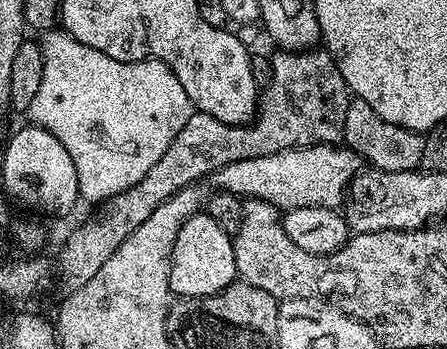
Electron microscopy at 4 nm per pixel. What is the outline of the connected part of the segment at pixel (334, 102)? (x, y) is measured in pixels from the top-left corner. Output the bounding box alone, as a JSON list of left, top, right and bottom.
[54,48,350,291]

